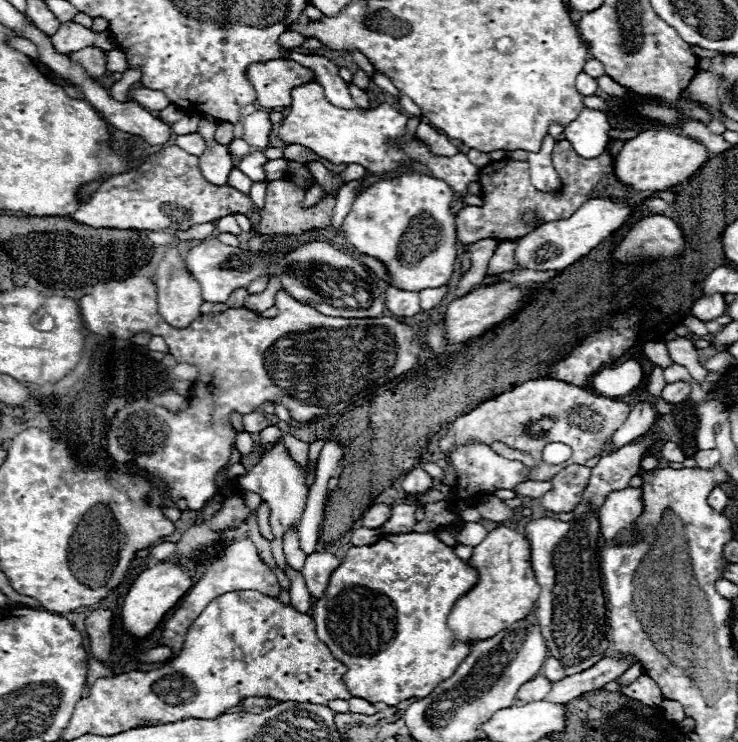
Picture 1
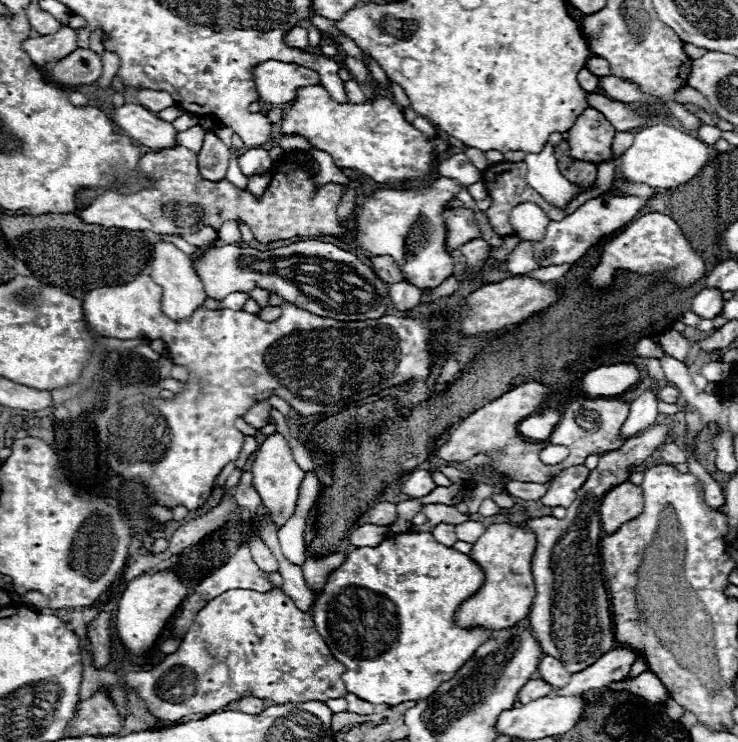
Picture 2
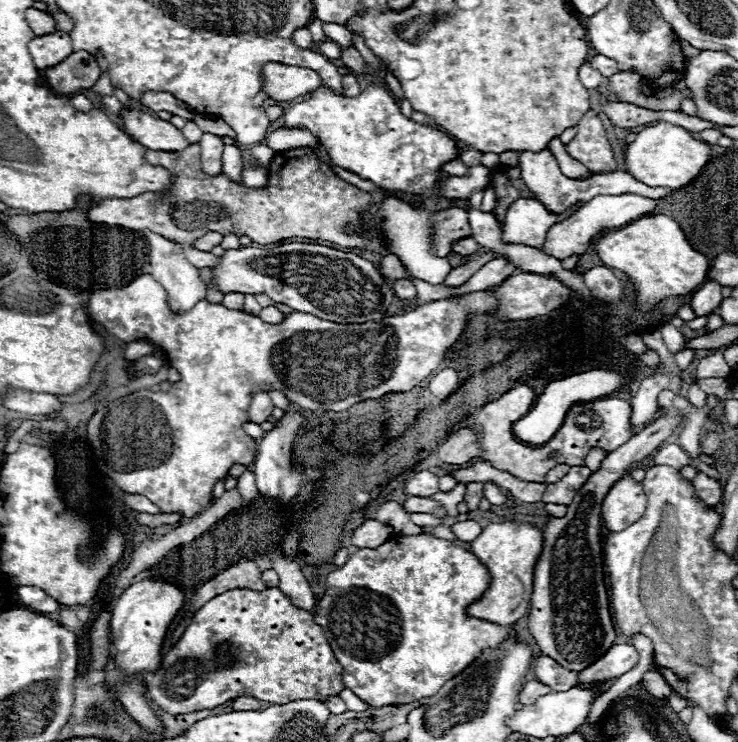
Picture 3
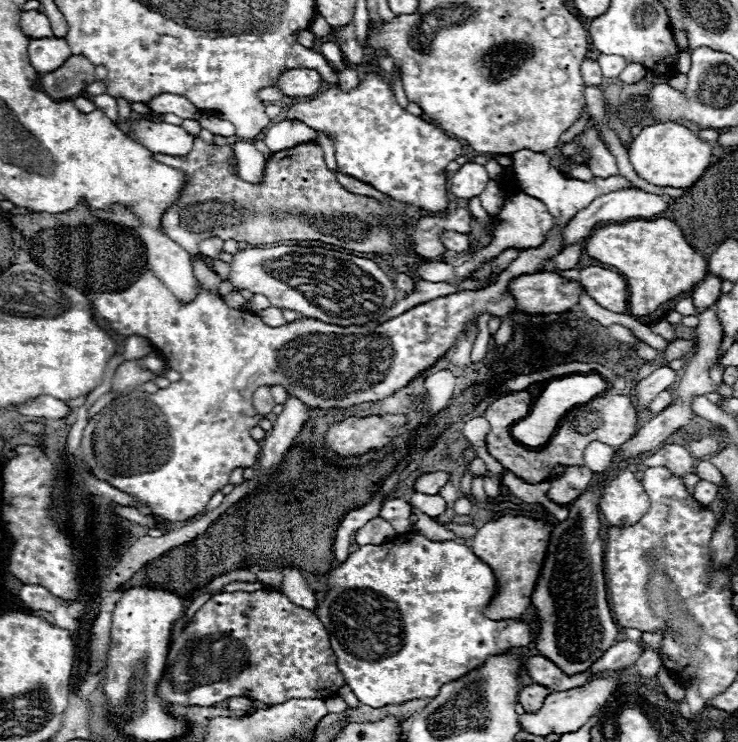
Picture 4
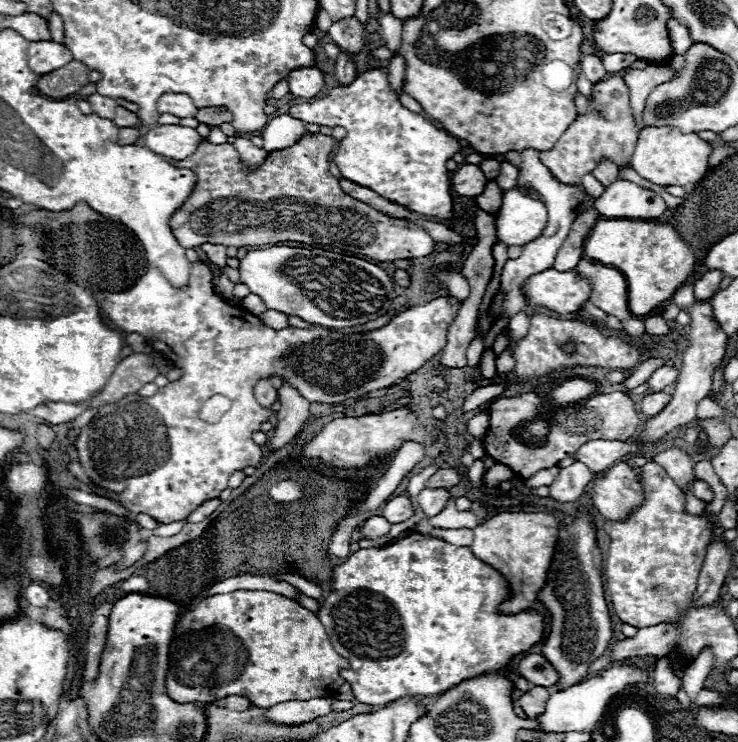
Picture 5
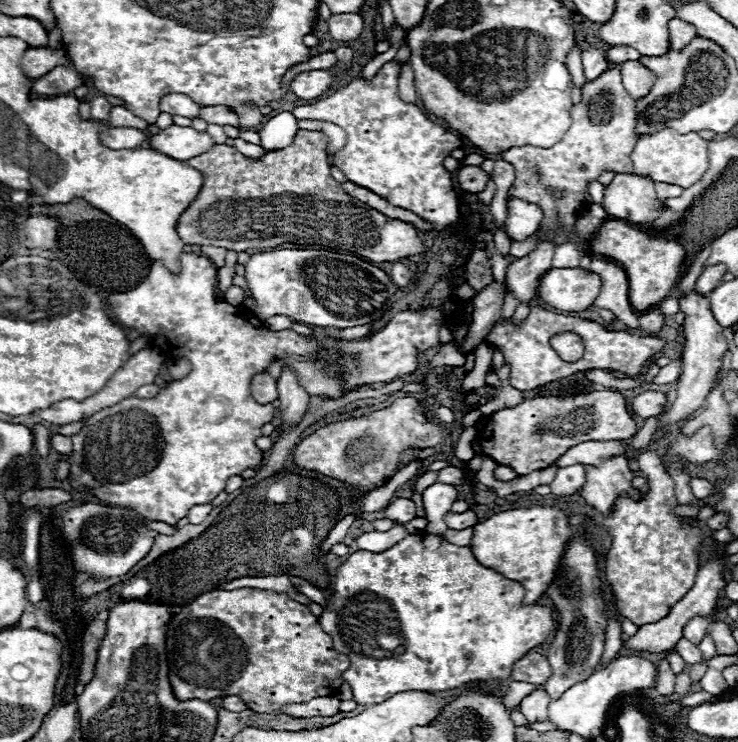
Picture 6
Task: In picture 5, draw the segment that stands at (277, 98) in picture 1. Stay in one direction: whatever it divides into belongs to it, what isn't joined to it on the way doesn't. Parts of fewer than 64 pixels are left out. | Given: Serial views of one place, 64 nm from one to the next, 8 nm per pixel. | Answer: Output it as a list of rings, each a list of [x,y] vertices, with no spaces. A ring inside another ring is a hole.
[[[318,68],[292,70],[288,86],[290,92],[298,98],[314,98],[324,88],[324,74]]]

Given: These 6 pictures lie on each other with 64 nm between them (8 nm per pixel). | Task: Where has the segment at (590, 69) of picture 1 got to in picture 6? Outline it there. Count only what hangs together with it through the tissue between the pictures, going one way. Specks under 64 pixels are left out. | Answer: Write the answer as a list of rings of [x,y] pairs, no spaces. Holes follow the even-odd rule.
[[[620,46],[620,48],[610,48],[608,52],[606,52],[606,58],[608,58],[608,62],[610,64],[622,64],[622,62],[626,62],[626,60],[638,60],[640,58],[640,52],[636,52],[634,48],[624,48],[624,46]]]

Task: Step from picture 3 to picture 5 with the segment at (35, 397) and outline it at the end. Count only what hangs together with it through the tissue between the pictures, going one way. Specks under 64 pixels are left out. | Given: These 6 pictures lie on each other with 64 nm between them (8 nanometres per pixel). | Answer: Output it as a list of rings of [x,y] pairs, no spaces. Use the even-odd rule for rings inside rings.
[[[46,402],[34,408],[34,416],[40,416],[42,420],[50,424],[64,424],[72,422],[76,416],[80,416],[86,408],[82,404],[68,404],[68,402]]]

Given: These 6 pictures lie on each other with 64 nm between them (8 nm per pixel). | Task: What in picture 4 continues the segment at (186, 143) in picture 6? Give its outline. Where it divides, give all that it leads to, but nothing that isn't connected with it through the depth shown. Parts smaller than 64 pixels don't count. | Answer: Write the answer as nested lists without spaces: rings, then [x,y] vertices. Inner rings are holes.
[[[138,118],[130,122],[132,138],[154,154],[186,156],[192,150],[194,136],[182,126],[152,122],[150,118]]]

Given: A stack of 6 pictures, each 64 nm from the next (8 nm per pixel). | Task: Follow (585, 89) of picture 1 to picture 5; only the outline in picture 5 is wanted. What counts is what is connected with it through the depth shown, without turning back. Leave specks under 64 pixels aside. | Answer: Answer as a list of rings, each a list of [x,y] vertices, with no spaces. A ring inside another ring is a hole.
[[[586,54],[586,56],[582,56],[580,64],[582,64],[582,70],[584,70],[586,78],[588,78],[592,84],[594,84],[594,82],[600,82],[600,80],[606,76],[606,68],[604,68],[604,64],[602,64],[602,58],[596,56],[596,54]]]

